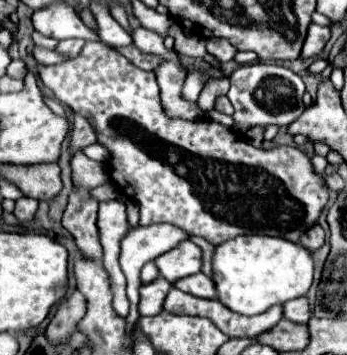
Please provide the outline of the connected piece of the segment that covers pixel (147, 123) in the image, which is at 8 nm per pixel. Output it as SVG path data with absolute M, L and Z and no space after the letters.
M86 41L84 51L76 59L68 59L52 67L40 65L38 75L40 81L54 91L60 103L86 117L98 133L98 143L110 153L106 161L110 179L128 199L138 203L140 225L172 223L182 231L188 231L188 235L208 239L212 245L220 245L248 233L272 235L298 243L300 235L318 223L318 217L328 203L330 195L326 177L316 173L304 151L286 145L266 151L250 145L222 123L168 117L164 113L158 83L152 71L132 65L124 55L102 41Z

